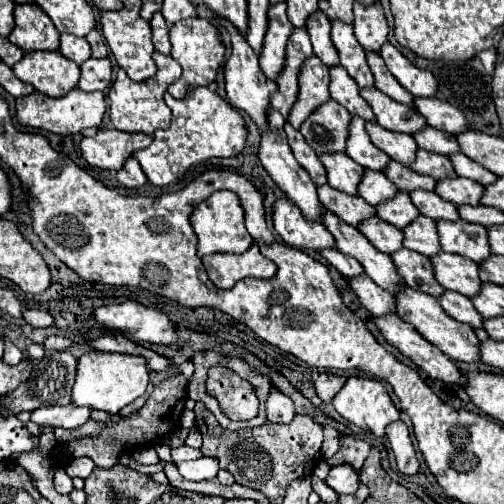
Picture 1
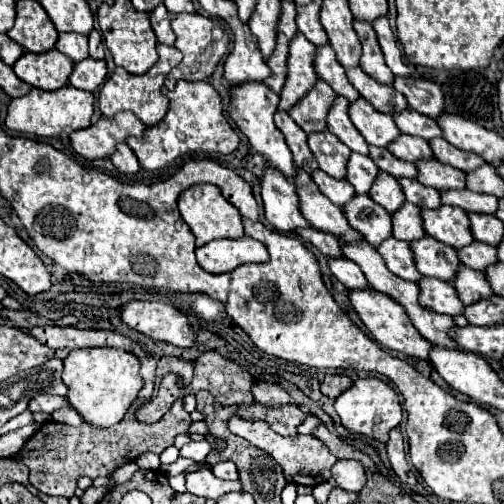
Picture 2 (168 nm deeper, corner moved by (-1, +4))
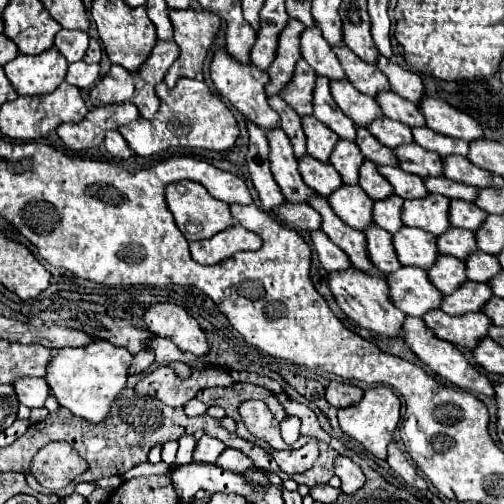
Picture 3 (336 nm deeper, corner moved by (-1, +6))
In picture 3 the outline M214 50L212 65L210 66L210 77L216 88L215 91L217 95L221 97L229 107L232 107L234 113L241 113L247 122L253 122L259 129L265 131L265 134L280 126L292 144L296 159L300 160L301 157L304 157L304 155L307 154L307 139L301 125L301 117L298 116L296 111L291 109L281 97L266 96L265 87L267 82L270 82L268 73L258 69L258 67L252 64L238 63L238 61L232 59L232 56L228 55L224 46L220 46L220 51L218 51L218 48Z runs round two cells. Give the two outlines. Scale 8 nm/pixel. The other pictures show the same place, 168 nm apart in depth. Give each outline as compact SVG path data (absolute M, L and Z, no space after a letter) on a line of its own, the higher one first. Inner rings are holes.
M220 46L220 51L218 51L218 48L214 50L212 65L210 66L210 77L216 88L217 95L229 107L232 107L234 113L241 113L247 122L253 122L259 129L265 131L265 134L277 129L279 127L279 115L268 105L265 93L266 84L270 82L268 73L252 64L238 63L238 61L232 59L232 56L228 55L224 46Z
M267 97L268 105L279 115L279 126L284 130L288 140L292 144L293 153L296 159L301 159L307 154L307 139L301 125L301 117L291 109L281 97Z

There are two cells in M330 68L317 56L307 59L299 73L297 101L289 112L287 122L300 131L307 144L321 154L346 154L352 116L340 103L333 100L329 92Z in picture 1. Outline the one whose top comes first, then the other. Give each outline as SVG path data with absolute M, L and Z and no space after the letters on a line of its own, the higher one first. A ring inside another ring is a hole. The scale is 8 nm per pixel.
M317 56L307 59L299 73L297 101L287 122L299 129L304 121L332 98L329 92L330 68Z
M333 100L313 112L298 129L307 144L321 154L346 154L352 116Z

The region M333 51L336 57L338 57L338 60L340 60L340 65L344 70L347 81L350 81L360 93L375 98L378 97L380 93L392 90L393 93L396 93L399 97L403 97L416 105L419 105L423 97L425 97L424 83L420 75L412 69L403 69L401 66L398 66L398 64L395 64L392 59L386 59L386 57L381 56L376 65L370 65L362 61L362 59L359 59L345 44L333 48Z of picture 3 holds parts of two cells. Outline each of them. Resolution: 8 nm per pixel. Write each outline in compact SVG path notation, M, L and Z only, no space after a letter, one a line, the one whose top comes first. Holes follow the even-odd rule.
M345 44L333 48L333 51L340 60L347 81L350 81L360 93L375 98L380 93L391 90L386 75L378 69L377 65L362 61Z
M379 57L376 65L386 75L393 93L407 99L416 105L425 97L425 88L420 75L412 69L403 69L395 64L392 59Z

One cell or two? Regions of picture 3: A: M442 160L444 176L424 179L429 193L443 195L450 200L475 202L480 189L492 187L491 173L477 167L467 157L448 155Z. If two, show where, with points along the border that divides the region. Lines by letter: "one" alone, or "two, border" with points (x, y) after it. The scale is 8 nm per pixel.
A: two, border (442, 176), (457, 182), (470, 184), (479, 189)

